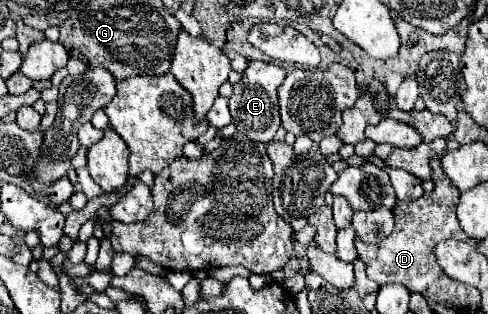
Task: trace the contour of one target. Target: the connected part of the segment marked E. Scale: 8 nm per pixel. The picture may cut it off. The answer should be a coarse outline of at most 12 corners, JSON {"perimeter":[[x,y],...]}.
{"perimeter":[[250,62],[230,98],[240,134],[268,144],[280,128],[286,70]]}

